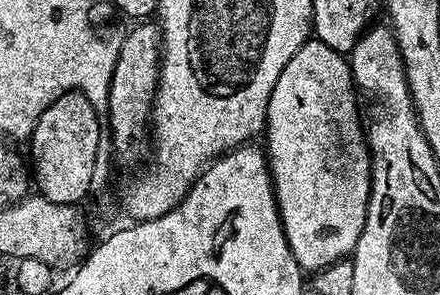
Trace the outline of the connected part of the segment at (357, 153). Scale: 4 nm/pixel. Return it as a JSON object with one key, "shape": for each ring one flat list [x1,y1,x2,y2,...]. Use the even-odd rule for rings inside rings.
{"shape":[[310,38,287,61,265,114,263,150,269,160,269,175,277,198,279,217,287,245,302,272,316,273,341,260,348,260,357,248,363,225,367,221,367,205,371,193,373,160,363,126,363,111,357,108,358,88,353,82,353,70,342,52]]}

